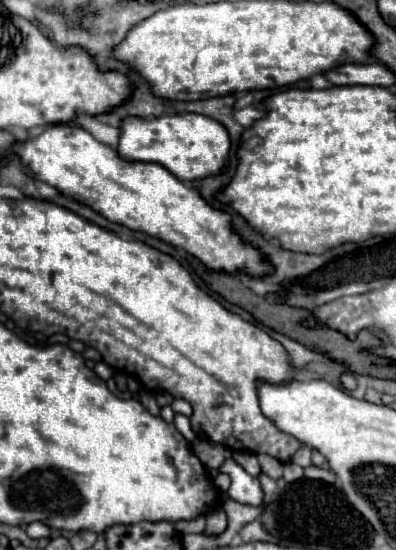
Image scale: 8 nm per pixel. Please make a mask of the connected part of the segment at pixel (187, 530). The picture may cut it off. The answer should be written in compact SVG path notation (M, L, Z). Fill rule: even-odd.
M199 514L199 516L193 518L193 520L179 520L179 522L175 522L175 528L177 528L181 534L201 534L203 528L205 528L205 516Z

